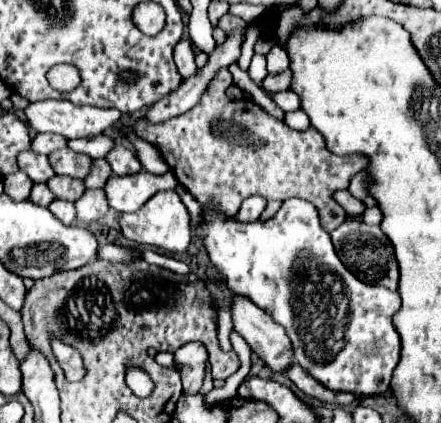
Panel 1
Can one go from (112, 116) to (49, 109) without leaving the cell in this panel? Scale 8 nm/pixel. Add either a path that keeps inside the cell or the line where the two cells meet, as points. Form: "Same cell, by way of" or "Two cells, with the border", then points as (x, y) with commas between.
Same cell, by way of (90, 113), (81, 117), (66, 109)

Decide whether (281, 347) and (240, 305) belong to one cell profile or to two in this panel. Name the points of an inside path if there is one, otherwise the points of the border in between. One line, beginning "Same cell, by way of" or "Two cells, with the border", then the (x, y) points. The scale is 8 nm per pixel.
Same cell, by way of (253, 332)

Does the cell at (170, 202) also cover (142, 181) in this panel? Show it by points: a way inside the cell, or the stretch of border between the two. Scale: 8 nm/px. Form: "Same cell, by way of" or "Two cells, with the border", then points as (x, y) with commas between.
Two cells, with the border (121, 214), (137, 213), (155, 194), (161, 193), (162, 191), (175, 189)

